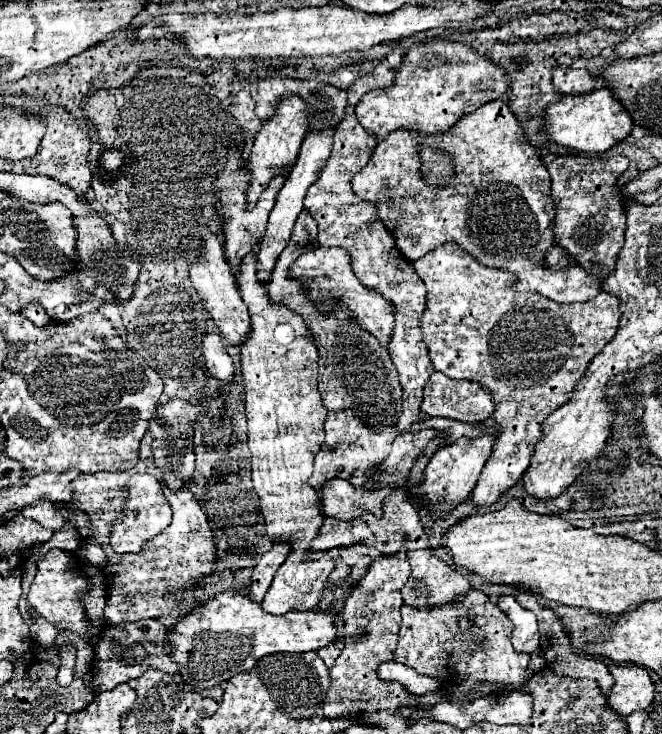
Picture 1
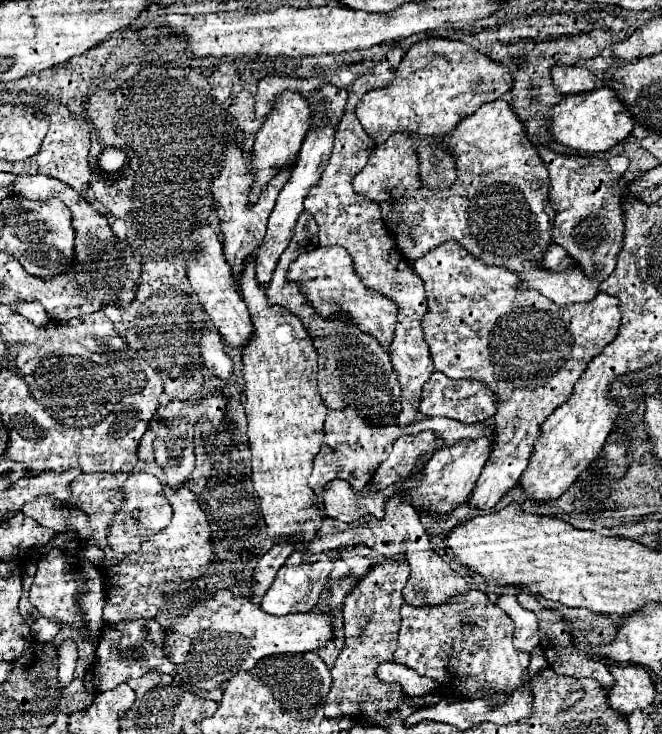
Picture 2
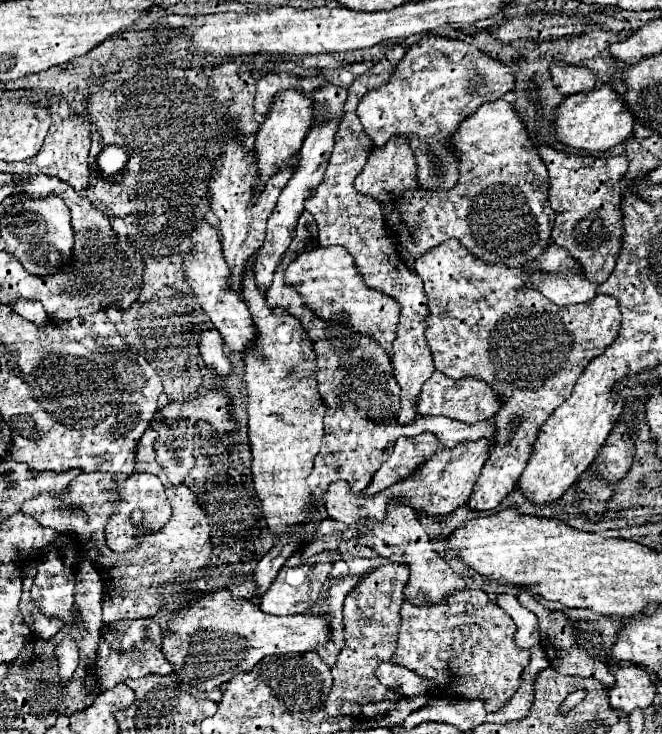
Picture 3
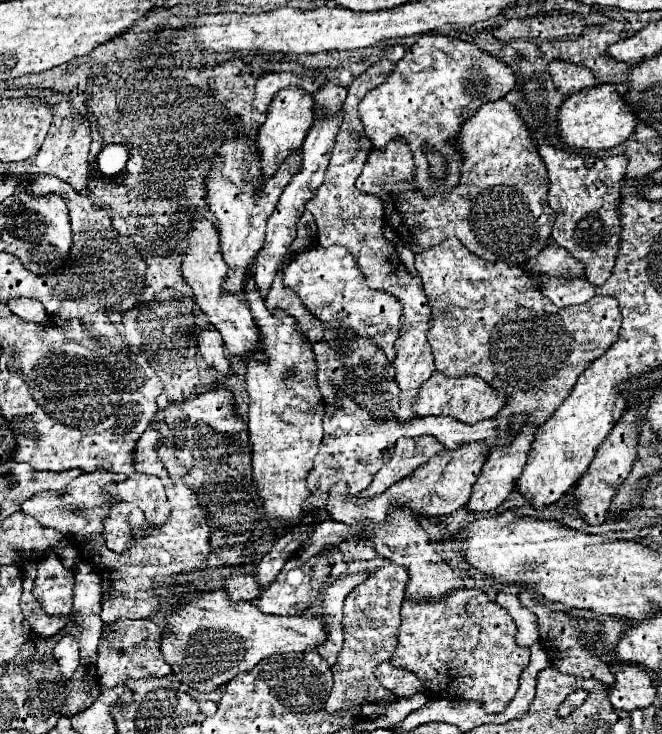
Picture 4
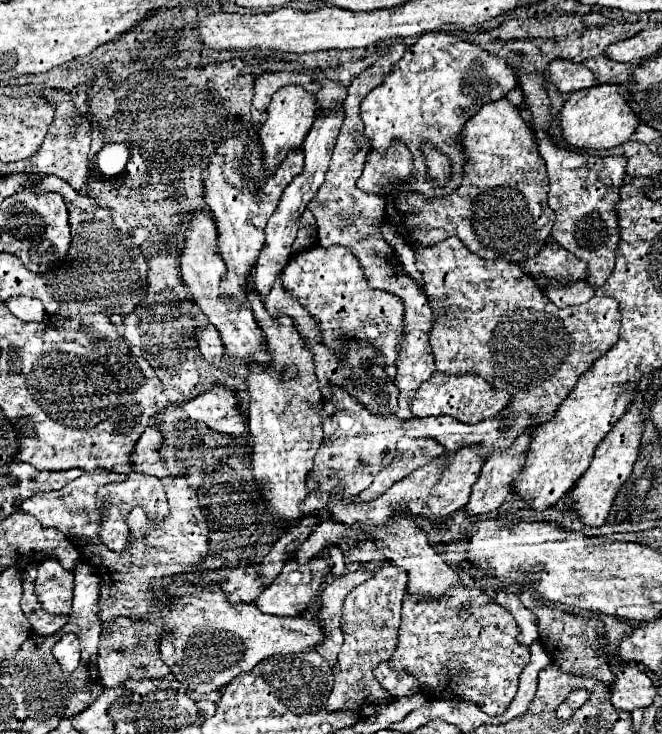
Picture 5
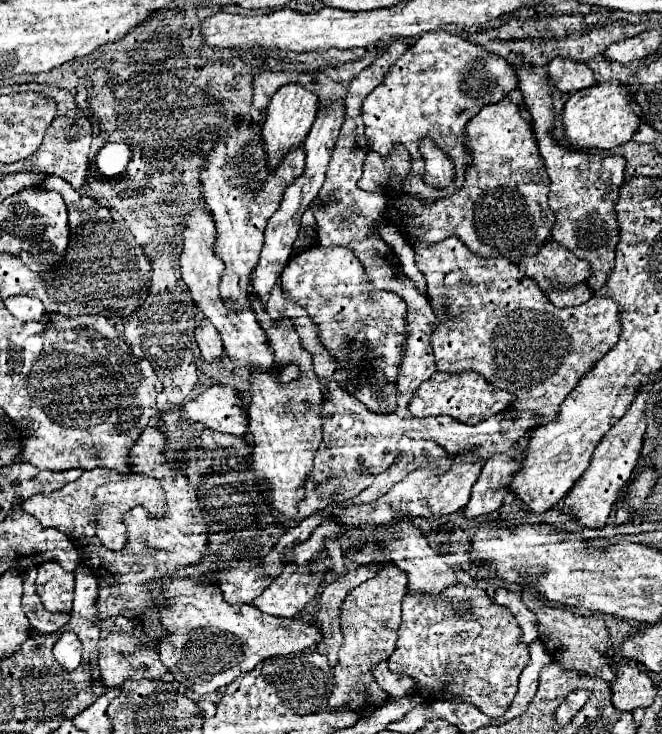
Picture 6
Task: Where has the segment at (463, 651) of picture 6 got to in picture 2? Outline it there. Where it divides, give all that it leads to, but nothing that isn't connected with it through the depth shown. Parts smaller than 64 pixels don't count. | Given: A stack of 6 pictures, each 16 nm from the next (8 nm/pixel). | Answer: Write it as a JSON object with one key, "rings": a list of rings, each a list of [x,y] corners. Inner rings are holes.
{"rings":[[[482,590],[462,592],[460,596],[452,596],[448,604],[432,608],[402,604],[400,614],[402,624],[392,662],[432,678],[438,684],[434,694],[452,698],[458,690],[466,696],[482,696],[488,700],[488,708],[498,708],[512,690],[520,688],[530,654],[516,652],[510,616],[492,604]]]}

